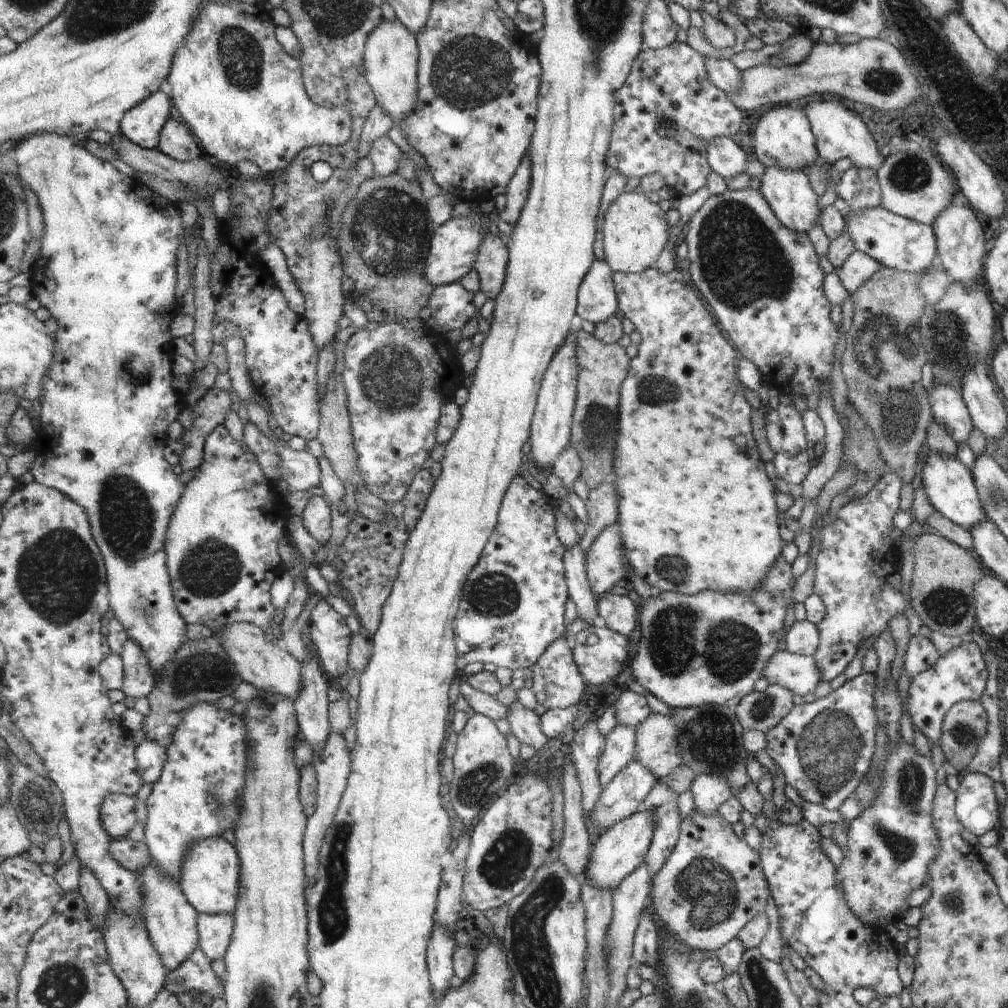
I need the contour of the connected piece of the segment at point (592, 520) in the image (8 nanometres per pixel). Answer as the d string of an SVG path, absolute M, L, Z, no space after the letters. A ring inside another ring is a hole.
M606 483L590 491L586 502L589 522L581 537L579 546L587 554L602 531L619 519L620 497L613 483Z

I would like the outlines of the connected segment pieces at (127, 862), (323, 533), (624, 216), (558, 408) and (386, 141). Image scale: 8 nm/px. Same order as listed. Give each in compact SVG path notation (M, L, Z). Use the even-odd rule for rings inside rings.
M127 837L115 839L112 843L112 854L122 866L135 873L147 869L152 862L151 852L143 840L133 842Z
M311 496L302 514L306 530L322 546L332 540L332 508L325 496Z
M639 190L624 193L610 207L605 220L604 256L612 271L643 273L655 267L661 254L668 248L669 222L667 212L653 204Z
M569 334L564 346L556 353L548 367L540 389L540 397L536 407L536 414L532 423L532 466L553 467L557 458L570 446L572 442L572 428L578 398L580 367L577 359L578 336Z
M389 136L379 138L372 146L367 156L373 164L376 175L390 176L400 170L404 153Z

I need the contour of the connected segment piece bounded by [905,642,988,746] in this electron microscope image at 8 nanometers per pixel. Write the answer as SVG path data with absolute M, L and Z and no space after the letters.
M964 643L959 648L947 651L938 658L933 667L911 678L905 702L912 720L912 728L917 729L927 739L929 745L938 744L940 729L947 710L958 701L978 701L985 689L988 673L984 658L975 643Z

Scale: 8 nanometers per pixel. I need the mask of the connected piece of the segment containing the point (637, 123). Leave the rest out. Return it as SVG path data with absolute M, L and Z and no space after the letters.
M675 42L665 49L648 49L639 54L624 87L616 93L615 126L606 164L608 170L624 178L660 175L666 184L681 195L695 194L706 186L707 147L718 137L731 137L741 128L739 111L723 91L713 86L704 66L703 56L689 44Z

